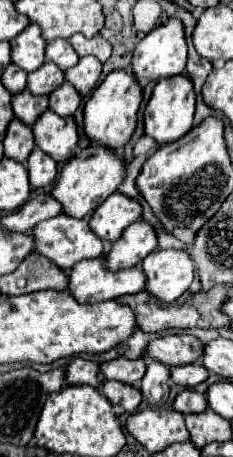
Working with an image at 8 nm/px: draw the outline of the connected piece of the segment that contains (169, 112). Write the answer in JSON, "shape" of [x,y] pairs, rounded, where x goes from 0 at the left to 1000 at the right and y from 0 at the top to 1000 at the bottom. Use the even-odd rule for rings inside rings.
{"shape":[[[794,162],[682,175],[622,236],[622,293],[648,298],[691,319],[760,311],[828,280],[828,245],[837,245],[837,201],[820,175]]]}

